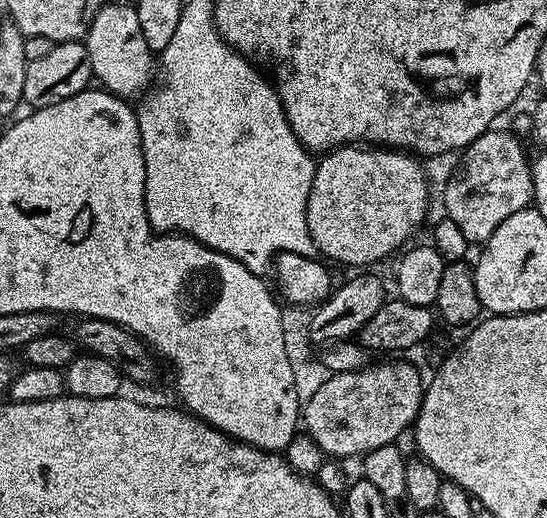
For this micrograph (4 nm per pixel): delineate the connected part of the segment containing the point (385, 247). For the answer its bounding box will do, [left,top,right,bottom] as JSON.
[307,145,427,269]

